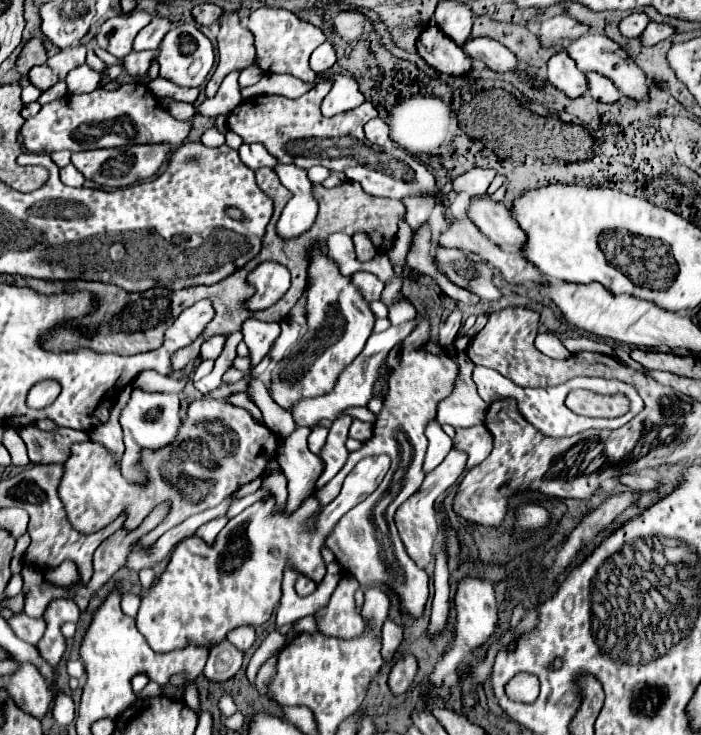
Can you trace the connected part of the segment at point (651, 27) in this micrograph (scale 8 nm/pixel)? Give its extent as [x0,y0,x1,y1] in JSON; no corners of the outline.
[640,22,674,46]

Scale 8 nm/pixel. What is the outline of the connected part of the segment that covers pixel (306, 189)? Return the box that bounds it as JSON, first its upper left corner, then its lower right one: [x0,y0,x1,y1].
[274,164,318,240]

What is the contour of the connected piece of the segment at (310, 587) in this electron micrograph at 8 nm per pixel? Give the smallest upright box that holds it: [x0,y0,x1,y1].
[294,574,316,596]

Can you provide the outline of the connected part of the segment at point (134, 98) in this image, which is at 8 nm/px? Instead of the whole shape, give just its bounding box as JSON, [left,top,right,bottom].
[22,82,191,152]

